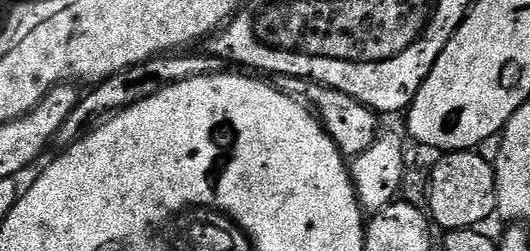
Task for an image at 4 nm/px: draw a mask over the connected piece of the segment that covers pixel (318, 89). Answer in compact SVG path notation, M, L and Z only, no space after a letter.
M293 75L275 76L274 86L286 97L298 101L298 105L302 105L310 114L316 116L316 120L334 141L341 155L349 160L358 158L362 153L366 153L366 149L370 149L370 145L374 145L377 134L381 130L381 116L366 105L362 105L354 97L338 89L330 89L326 85L315 83L313 79L299 79Z

